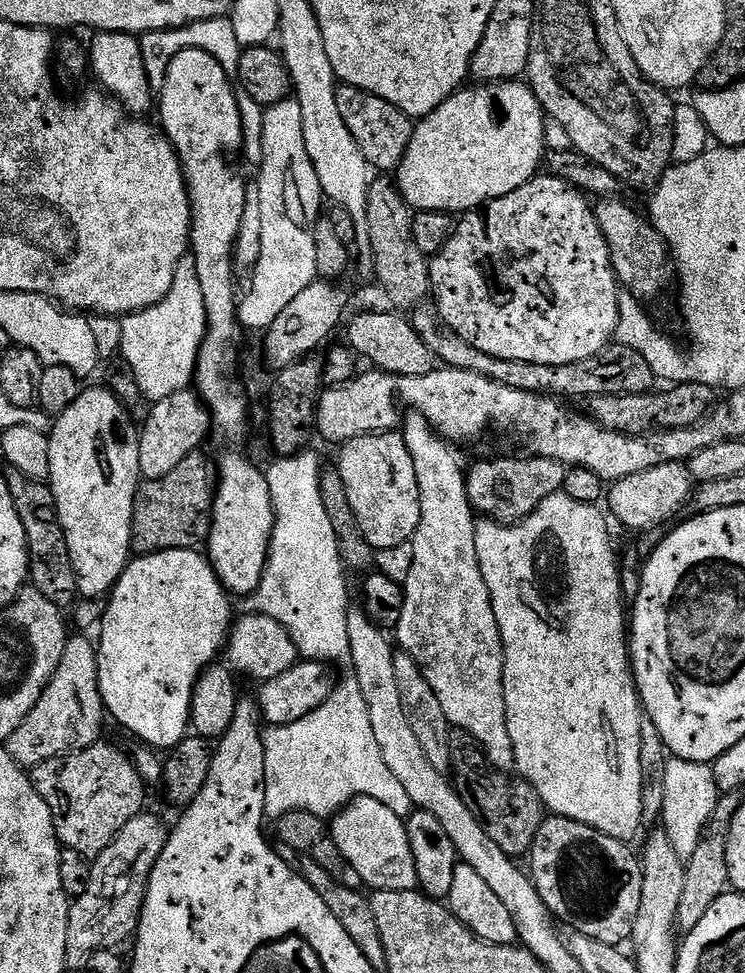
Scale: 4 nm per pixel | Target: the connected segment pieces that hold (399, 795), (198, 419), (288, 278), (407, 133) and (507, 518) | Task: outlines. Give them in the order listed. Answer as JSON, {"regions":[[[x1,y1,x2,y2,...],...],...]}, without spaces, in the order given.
{"regions":[[[348,678,348,680,341,679,337,683,336,689,330,694,330,698,326,702,322,702,322,706,318,706,318,710,306,714,306,718,302,718,293,724,287,724,286,726,269,727,263,733,263,737,264,761,266,762,266,770,264,771,266,806,264,807,264,811,269,817,279,818,291,812,309,812,315,816,332,818,335,817,340,809,347,806,347,804,351,804,353,800,357,800,359,796,374,798,378,802,382,802,382,806,390,806,390,810,394,810,394,814,398,814,399,816,407,818,412,815,414,805,410,794,406,794,406,789,402,787,402,782,398,782,398,778,394,778,394,774,390,774,390,766,386,766,386,762,382,758,382,750,378,750,378,741,374,739,374,726,370,726,370,714,366,710,366,698,362,698,362,690,354,678]],[[192,390,170,394,170,398,157,400,149,408,152,409,144,420,144,428,142,424,139,429,138,466,144,480,157,480,166,478,170,470,177,468,191,452,197,451,200,443,210,436,210,413]],[[285,98,267,109,260,124,259,208,262,210,261,256,251,273,252,285,239,301,240,326,245,330,267,330,318,279,318,254,314,250,316,223,322,218,322,193,314,162,306,154,302,138,302,106,295,98]],[[340,84,336,89,336,97,338,114,342,114,342,122,346,122,346,130,354,134,354,142,358,142,358,146,363,150,368,165,380,174,395,173,410,146,414,127,413,117,390,106,390,102,349,84]],[[531,455,528,460,484,460,466,472,468,500,481,517,498,524,518,524,555,492,561,491,568,477,562,462]]]}

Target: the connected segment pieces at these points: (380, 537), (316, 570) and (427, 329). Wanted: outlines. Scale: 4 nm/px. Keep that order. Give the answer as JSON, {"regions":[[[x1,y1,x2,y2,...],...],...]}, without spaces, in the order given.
{"regions":[[[394,431,354,438,339,452,338,471,350,497,354,518,358,518,362,534,366,534,366,542,377,550,409,543,420,525,422,502,418,474,414,474,414,458,410,458,403,435]],[[305,450,296,456,286,456,266,468,272,505,276,511,276,525,272,531,272,545,268,551,268,565,262,582,250,597,255,611,262,616,277,620,290,634,297,653,304,660,319,660,329,666,336,666,339,660,347,661,350,650,350,634,346,634,346,618,350,601,348,601,348,584,344,581,346,569,340,554,338,538,334,538,334,526,326,518,326,506,322,506,320,478,322,467,320,460]],[[421,306,411,313,410,319,414,330,430,346,437,361,450,368,461,368,467,372,477,372,491,380,497,380,502,386,510,386,523,392,538,392,553,398,569,398,568,396,625,396,626,394,642,394,653,391,657,383,656,376,650,370,646,358,638,354,638,350,627,348,619,342,613,343,604,351,591,356,589,360,574,362,566,366,538,366,534,362,514,362,494,358,490,354,482,354,470,342,466,342,452,328,447,328,441,321,440,312,434,306]]]}

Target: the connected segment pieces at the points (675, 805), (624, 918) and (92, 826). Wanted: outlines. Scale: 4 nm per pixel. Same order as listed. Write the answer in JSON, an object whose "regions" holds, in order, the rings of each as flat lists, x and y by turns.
{"regions":[[[677,759,669,763,666,770,666,802,662,824,681,860,691,860,698,850,721,795,720,787,714,782,712,764,695,764]],[[549,815,545,819,544,825,540,827,538,838,534,842,532,851,530,853,530,861,532,860,532,868,530,867,530,879,535,884,538,894,542,898,542,902,546,902,546,906,551,910,553,917,557,921,563,922,565,920,569,925,567,926,571,931,581,932,590,938,594,938,598,942,606,942,607,944,615,944,617,946,623,945,623,940,627,941,632,935,632,931,636,926,636,919,640,913,642,906,642,886,644,885,644,870,641,861,631,852,629,845,622,840,615,840,606,834,602,834,598,830,594,830,590,826,586,826,582,822,574,822,565,816]],[[100,743,73,751,73,756,42,762,30,772,33,786,50,806,61,845,89,858,100,856,122,826,132,824,145,811,146,785,133,757,112,744]]]}

